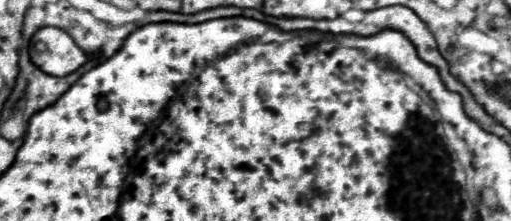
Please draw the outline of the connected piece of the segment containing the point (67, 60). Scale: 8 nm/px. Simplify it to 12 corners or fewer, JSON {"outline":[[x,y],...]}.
{"outline":[[57,27],[39,29],[30,59],[47,75],[77,71],[87,55]]}

